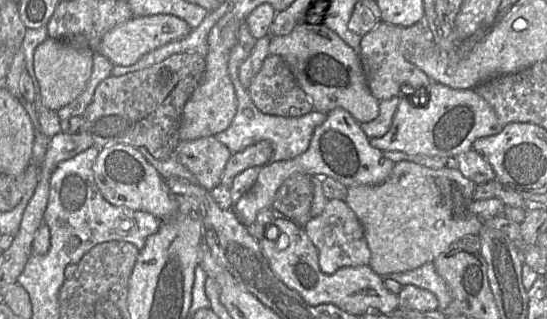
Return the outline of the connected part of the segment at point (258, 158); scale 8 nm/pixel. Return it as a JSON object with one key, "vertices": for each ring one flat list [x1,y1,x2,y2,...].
{"vertices":[[259,141,243,151,232,154,223,172,220,185,231,188,234,178,250,167,262,167,270,162,274,148,269,141]]}

